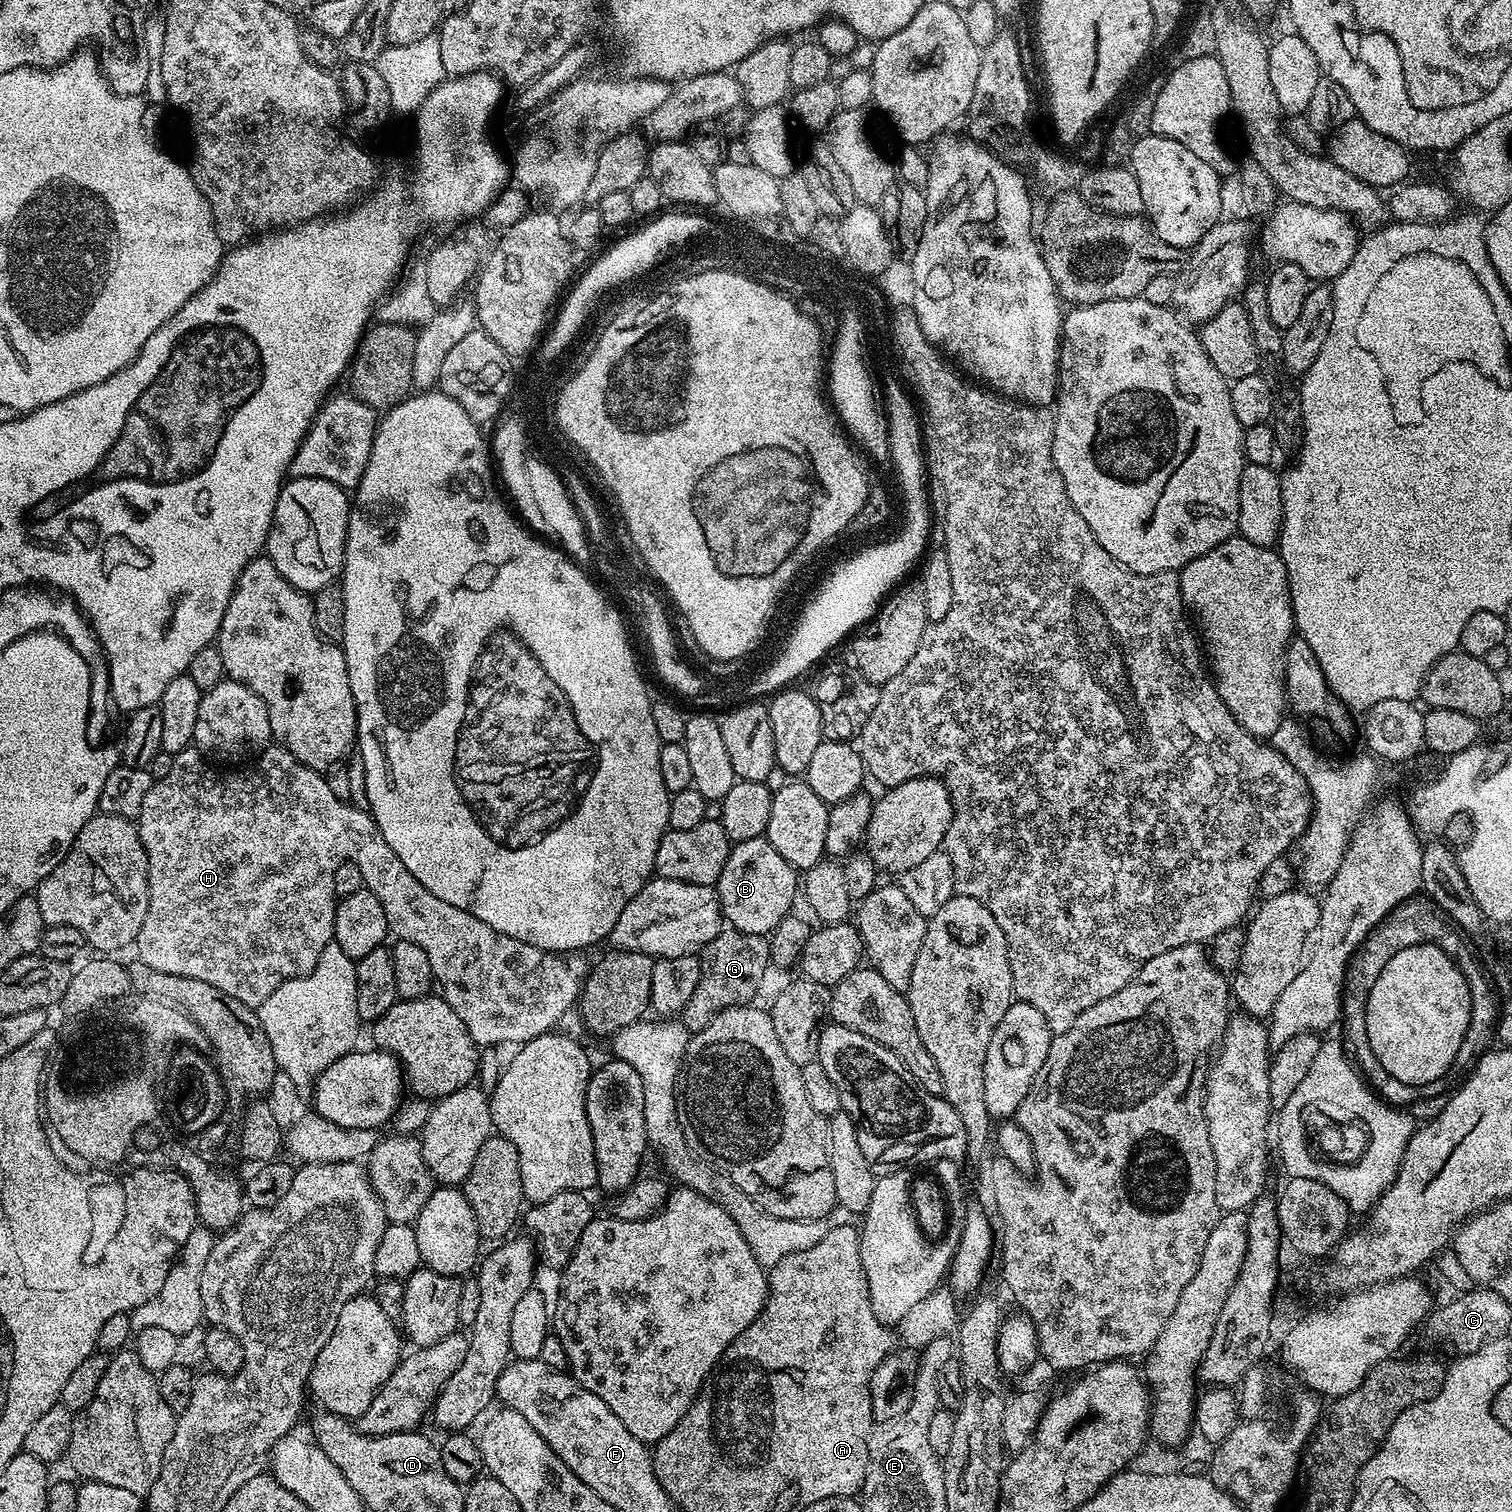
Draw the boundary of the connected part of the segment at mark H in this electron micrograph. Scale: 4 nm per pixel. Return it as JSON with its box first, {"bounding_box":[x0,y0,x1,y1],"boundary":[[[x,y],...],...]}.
{"bounding_box":[134,746,590,1046],"boundary":[[[189,746],[185,748],[184,751],[175,753],[174,766],[170,766],[170,774],[166,774],[166,778],[155,781],[150,790],[150,794],[146,794],[146,799],[142,801],[142,810],[138,817],[138,827],[140,829],[140,837],[142,838],[142,846],[146,850],[146,858],[148,859],[148,905],[146,906],[146,922],[142,922],[142,930],[138,930],[134,945],[134,951],[140,955],[137,956],[139,963],[150,966],[162,974],[174,974],[182,978],[198,978],[198,982],[210,982],[210,986],[222,990],[222,994],[230,994],[230,998],[238,998],[238,1002],[244,1003],[245,1006],[255,1010],[259,1009],[260,1004],[266,1002],[266,998],[270,998],[270,994],[274,994],[274,990],[278,990],[278,986],[282,986],[282,982],[310,974],[314,970],[314,966],[320,961],[320,955],[326,943],[326,937],[324,937],[324,932],[326,936],[326,917],[330,912],[330,904],[328,908],[330,877],[332,871],[334,871],[338,865],[349,860],[350,862],[354,862],[354,866],[358,866],[358,870],[362,870],[364,887],[372,891],[374,898],[378,898],[378,902],[382,902],[382,910],[386,910],[386,922],[388,923],[389,933],[391,933],[396,940],[414,942],[414,946],[422,946],[422,951],[425,952],[426,958],[430,958],[430,970],[432,971],[435,983],[438,985],[439,995],[444,997],[445,1002],[450,1006],[450,1010],[454,1010],[454,1014],[458,1014],[458,1018],[462,1018],[462,1026],[466,1026],[470,1038],[477,1046],[485,1046],[484,1044],[512,1044],[511,1046],[519,1046],[525,1044],[528,1040],[533,1040],[542,1034],[553,1031],[553,1029],[557,1027],[556,1023],[567,1014],[571,1006],[573,1009],[573,1006],[579,1001],[584,977],[587,976],[590,971],[589,961],[586,962],[580,957],[583,955],[568,954],[563,956],[558,952],[543,952],[538,946],[530,946],[526,942],[518,942],[514,938],[510,938],[510,934],[498,934],[498,930],[486,926],[486,922],[478,922],[478,918],[474,918],[474,914],[466,914],[466,910],[458,910],[458,906],[450,906],[450,902],[442,902],[442,898],[434,898],[434,894],[430,894],[430,890],[426,890],[426,886],[422,886],[422,882],[418,882],[418,878],[414,878],[414,874],[410,874],[410,870],[406,870],[406,866],[402,866],[402,858],[398,858],[398,854],[394,854],[394,850],[390,850],[390,846],[386,846],[386,838],[382,838],[382,834],[378,830],[378,826],[372,820],[371,815],[369,815],[367,811],[356,808],[355,805],[349,803],[347,800],[336,798],[333,791],[330,790],[330,786],[327,785],[326,775],[314,771],[313,768],[307,768],[305,764],[300,764],[298,758],[294,758],[294,754],[290,754],[290,750],[286,750],[279,746],[269,746],[266,751],[261,752],[259,756],[255,757],[254,763],[248,767],[245,767],[243,770],[224,770],[228,772],[219,772],[219,770],[216,769],[219,767],[209,766],[206,763],[205,757],[197,752],[195,747]]]}

